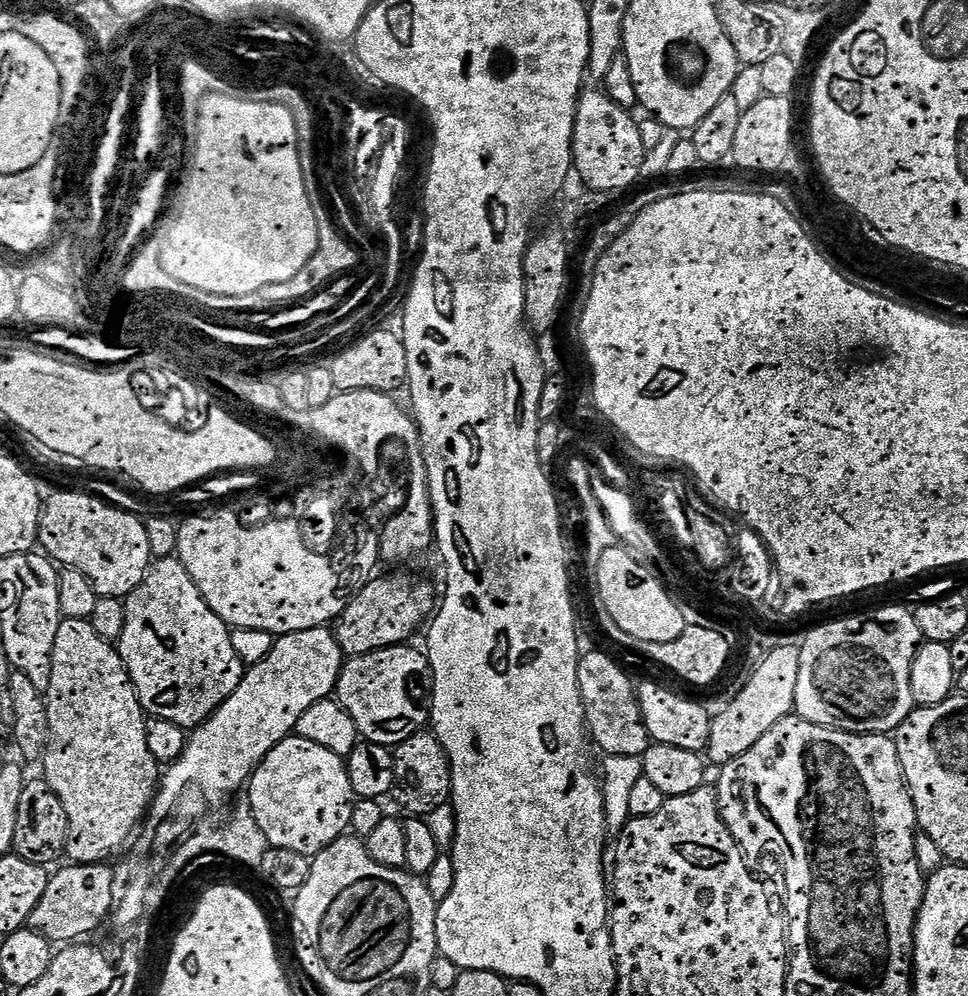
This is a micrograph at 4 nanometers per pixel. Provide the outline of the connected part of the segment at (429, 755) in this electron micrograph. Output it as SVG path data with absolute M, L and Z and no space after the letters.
M421 730L407 736L401 744L392 748L392 759L396 761L396 774L392 781L390 800L400 807L401 813L428 818L424 816L449 803L452 795L452 767L431 731Z

